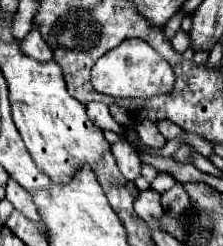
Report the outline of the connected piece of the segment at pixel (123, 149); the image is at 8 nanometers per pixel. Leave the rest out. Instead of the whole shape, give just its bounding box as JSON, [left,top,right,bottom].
[112,141,140,181]

